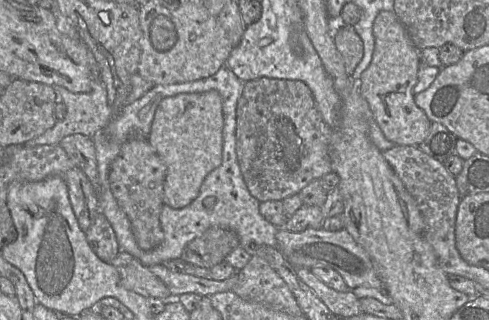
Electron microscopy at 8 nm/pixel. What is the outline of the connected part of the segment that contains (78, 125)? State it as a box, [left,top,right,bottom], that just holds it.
[26,76,114,146]

